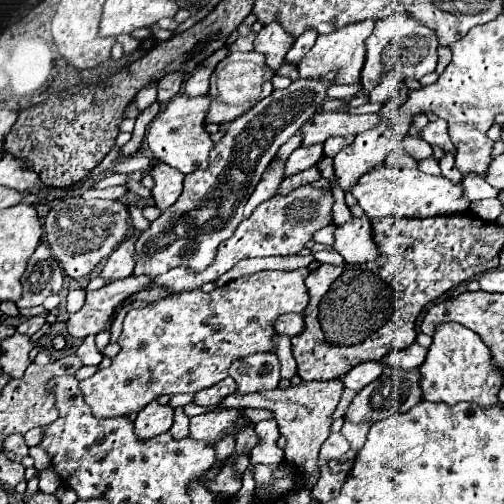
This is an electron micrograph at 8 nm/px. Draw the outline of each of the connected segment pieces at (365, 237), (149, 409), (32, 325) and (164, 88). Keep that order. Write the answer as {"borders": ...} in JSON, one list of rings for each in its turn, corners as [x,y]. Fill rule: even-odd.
{"borders":[[[[353,217],[351,221],[337,225],[333,249],[343,255],[347,263],[369,263],[377,259],[377,247],[371,239],[371,223],[367,217]]],[[[151,401],[137,413],[135,435],[139,439],[151,439],[169,431],[171,425],[173,425],[173,407]]],[[[31,317],[31,319],[27,319],[27,321],[23,321],[23,323],[19,323],[17,325],[17,331],[21,333],[21,335],[27,335],[27,337],[31,337],[33,333],[37,333],[41,327],[45,325],[45,317]]],[[[167,73],[167,75],[159,81],[157,101],[159,101],[159,103],[167,103],[169,99],[173,99],[173,97],[181,91],[183,81],[185,81],[185,73]]]]}

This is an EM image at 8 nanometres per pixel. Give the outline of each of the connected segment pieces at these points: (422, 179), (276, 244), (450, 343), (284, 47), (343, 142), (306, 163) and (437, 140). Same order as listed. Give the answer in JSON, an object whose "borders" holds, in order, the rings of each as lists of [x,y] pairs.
{"borders":[[[[385,165],[359,179],[351,195],[369,219],[375,217],[435,217],[469,211],[471,201],[463,197],[463,185],[451,183],[445,177],[421,173],[419,169],[405,169],[399,165]]],[[[303,185],[289,195],[275,195],[267,201],[263,201],[249,219],[243,219],[235,233],[219,245],[215,261],[211,267],[203,269],[203,273],[191,273],[191,269],[171,269],[169,273],[163,273],[155,279],[155,285],[167,285],[171,289],[171,295],[179,291],[191,291],[201,287],[207,281],[219,279],[223,273],[227,273],[235,263],[247,257],[269,257],[269,255],[297,255],[305,243],[311,241],[315,231],[321,227],[329,225],[331,221],[331,205],[333,205],[333,195],[323,193],[321,189],[313,189],[311,185]]],[[[441,323],[435,327],[433,343],[421,365],[421,389],[425,401],[443,401],[455,405],[459,401],[475,401],[481,407],[497,405],[497,393],[503,385],[503,373],[491,363],[491,353],[473,331],[459,323]]],[[[271,23],[257,33],[255,51],[263,53],[267,57],[267,65],[277,71],[293,43],[295,39],[291,37],[291,33],[287,33],[279,23]]],[[[329,137],[327,141],[325,141],[325,155],[327,157],[335,157],[343,147],[347,147],[347,145],[351,145],[353,143],[353,139],[355,137]]],[[[319,143],[319,145],[301,145],[299,149],[295,149],[289,155],[287,167],[285,167],[285,177],[313,167],[319,161],[319,157],[323,157],[323,143]]],[[[437,119],[437,121],[429,121],[421,131],[419,135],[431,143],[431,145],[439,145],[443,151],[453,151],[455,153],[455,147],[447,135],[447,121],[443,119]]]]}

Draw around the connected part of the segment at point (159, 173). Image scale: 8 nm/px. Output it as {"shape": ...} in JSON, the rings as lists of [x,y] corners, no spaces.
{"shape":[[[155,163],[147,175],[153,177],[155,181],[155,187],[151,189],[151,195],[153,195],[153,201],[159,209],[169,209],[171,205],[175,205],[175,201],[179,199],[181,191],[183,191],[183,173],[165,165],[165,163]]]}

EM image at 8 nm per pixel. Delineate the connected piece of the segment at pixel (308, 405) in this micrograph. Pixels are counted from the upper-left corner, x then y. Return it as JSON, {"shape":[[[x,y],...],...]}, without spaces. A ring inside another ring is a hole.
{"shape":[[[335,379],[331,381],[303,381],[297,387],[275,387],[275,389],[263,389],[259,393],[249,393],[249,395],[241,395],[241,393],[233,393],[229,397],[225,397],[221,401],[221,409],[245,409],[245,407],[255,407],[255,409],[267,409],[273,413],[273,417],[279,423],[279,431],[281,435],[287,439],[285,445],[285,461],[291,463],[293,467],[307,471],[311,475],[319,475],[317,469],[317,457],[319,451],[299,451],[299,449],[307,449],[307,447],[315,447],[321,449],[323,441],[331,435],[331,415],[335,411],[335,407],[341,401],[341,393],[343,393],[343,381]],[[327,387],[333,387],[333,395],[327,395]]]}

